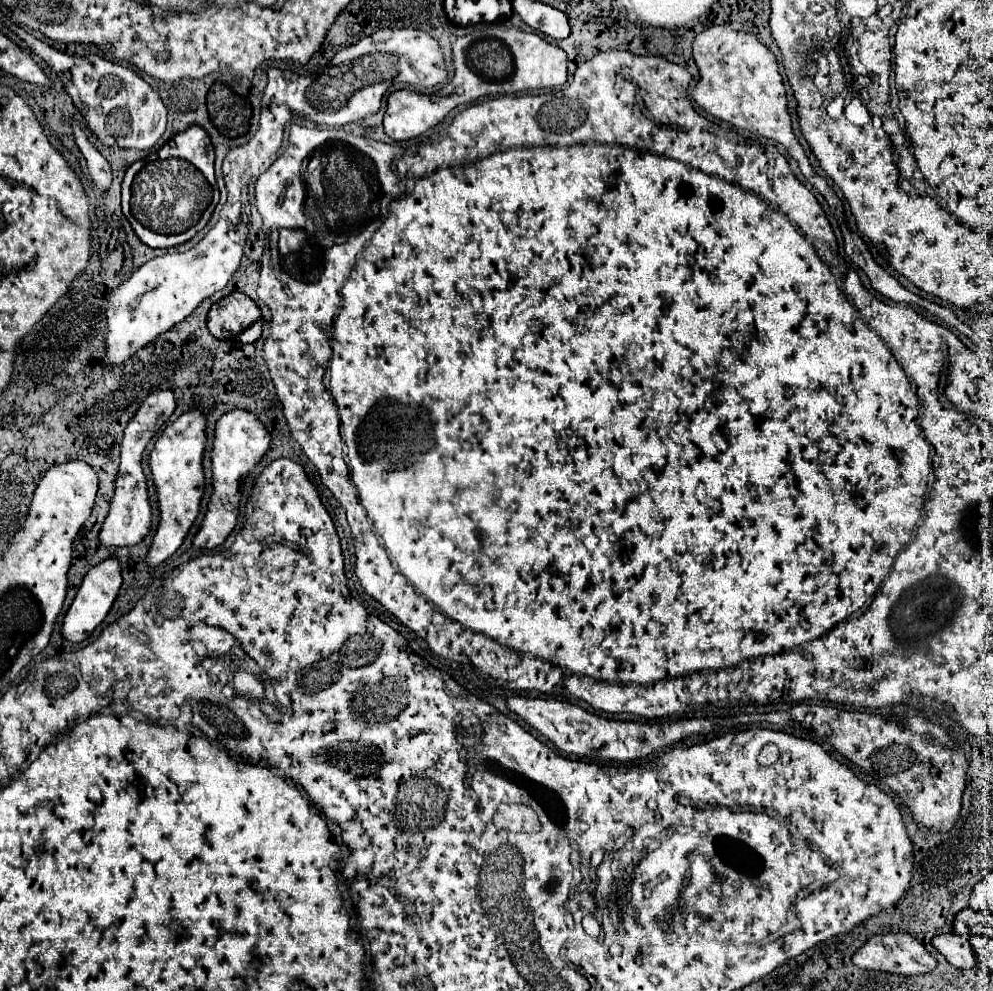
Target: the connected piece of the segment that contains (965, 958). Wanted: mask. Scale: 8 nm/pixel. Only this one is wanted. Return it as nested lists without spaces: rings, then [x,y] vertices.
[[[945,933],[933,937],[933,947],[957,969],[973,969],[975,967],[975,955],[969,945],[967,935],[955,935],[955,933]]]

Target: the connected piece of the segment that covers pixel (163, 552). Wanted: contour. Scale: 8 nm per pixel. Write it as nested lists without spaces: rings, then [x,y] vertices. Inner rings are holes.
[[[187,411],[175,423],[167,425],[149,455],[149,467],[153,475],[153,485],[157,491],[159,505],[159,525],[145,557],[149,567],[163,563],[171,557],[183,543],[187,531],[191,529],[203,495],[205,475],[203,475],[203,451],[205,451],[205,415],[201,411]]]

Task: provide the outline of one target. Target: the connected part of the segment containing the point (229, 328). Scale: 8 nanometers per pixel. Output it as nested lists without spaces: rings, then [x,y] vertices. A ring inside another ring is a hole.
[[[239,291],[213,303],[207,313],[207,327],[217,339],[237,339],[255,321],[261,321],[259,307]]]

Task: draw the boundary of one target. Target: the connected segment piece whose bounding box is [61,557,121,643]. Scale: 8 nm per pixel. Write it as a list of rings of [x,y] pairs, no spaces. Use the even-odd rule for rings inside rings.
[[[105,559],[101,561],[99,565],[95,565],[83,579],[71,607],[67,609],[65,617],[63,617],[63,625],[61,625],[61,635],[71,641],[71,643],[81,643],[85,641],[93,629],[107,617],[117,593],[119,593],[119,587],[121,587],[121,565],[117,559]]]

